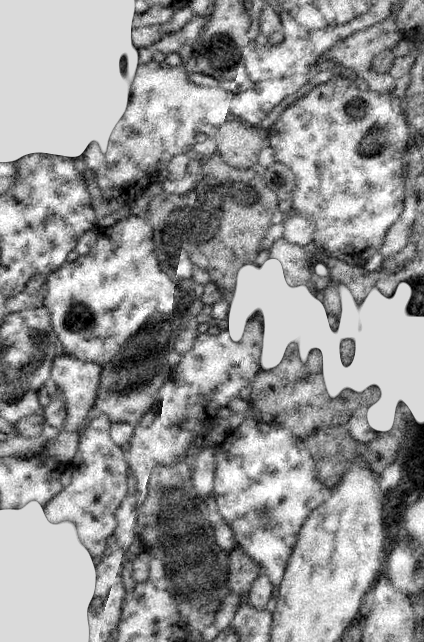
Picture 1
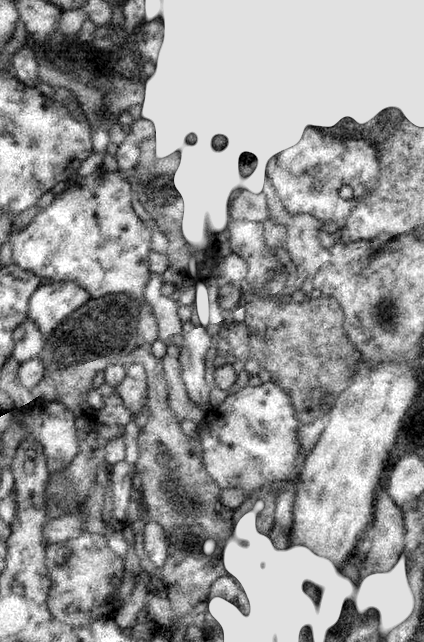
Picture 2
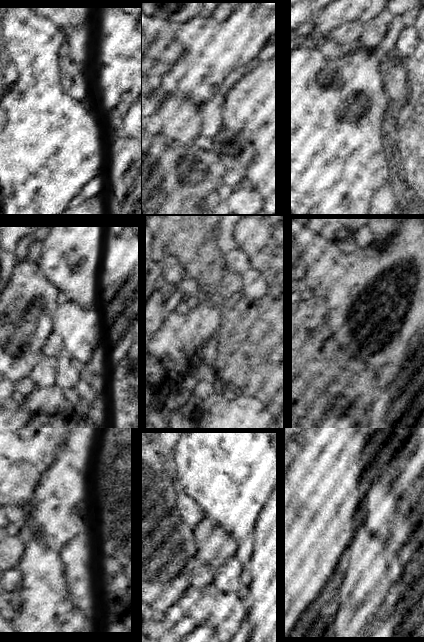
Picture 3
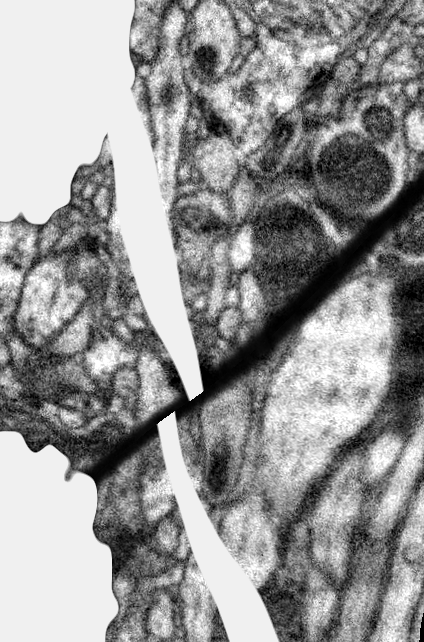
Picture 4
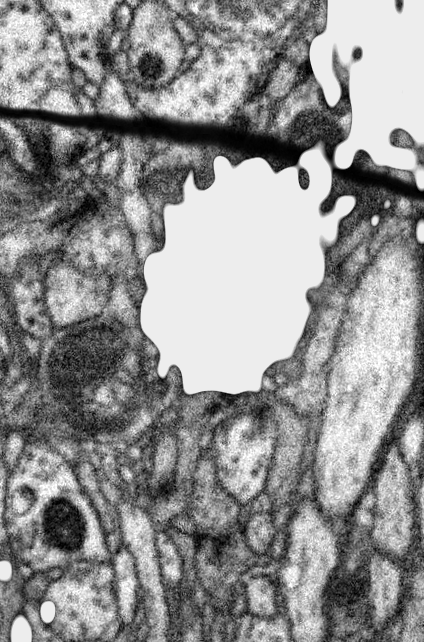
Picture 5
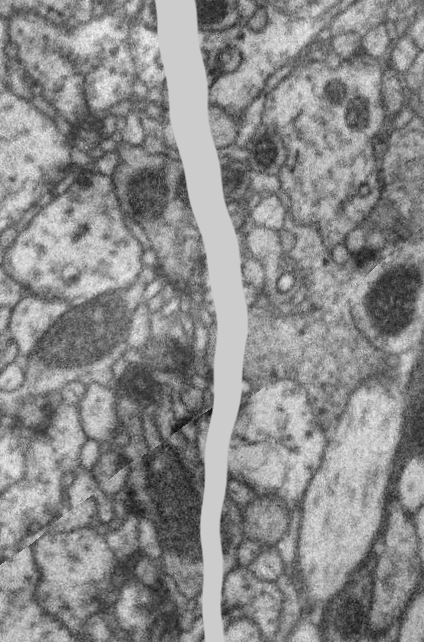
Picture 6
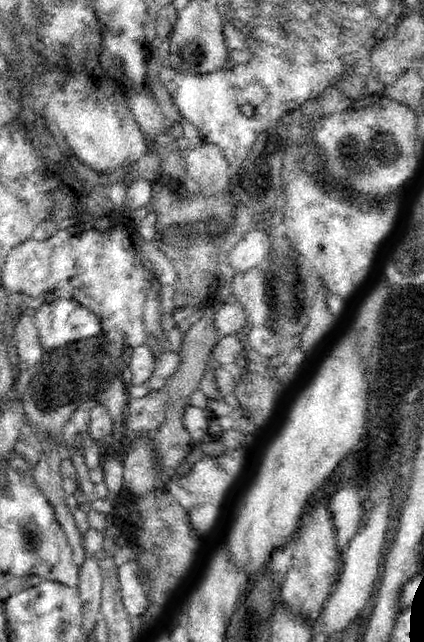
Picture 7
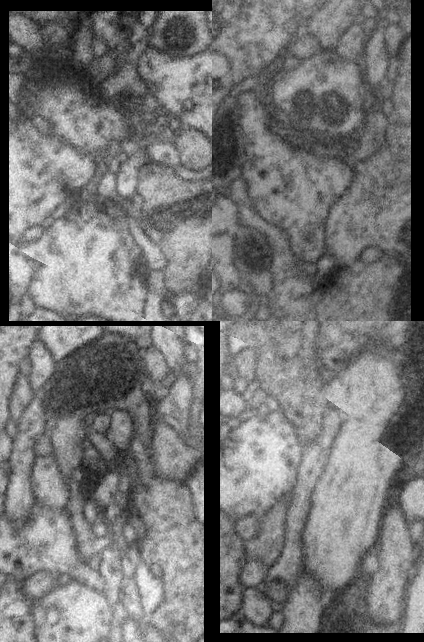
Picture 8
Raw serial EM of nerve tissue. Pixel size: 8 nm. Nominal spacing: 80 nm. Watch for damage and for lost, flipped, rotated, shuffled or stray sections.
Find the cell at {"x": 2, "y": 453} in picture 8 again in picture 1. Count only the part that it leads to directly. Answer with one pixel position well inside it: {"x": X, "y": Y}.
{"x": 22, "y": 360}

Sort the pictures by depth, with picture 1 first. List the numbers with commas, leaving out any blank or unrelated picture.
1, 3, 6, 2, 8, 7, 5, 4

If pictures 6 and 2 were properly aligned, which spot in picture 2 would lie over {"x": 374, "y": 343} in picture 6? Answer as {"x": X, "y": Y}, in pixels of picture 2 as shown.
{"x": 368, "y": 349}

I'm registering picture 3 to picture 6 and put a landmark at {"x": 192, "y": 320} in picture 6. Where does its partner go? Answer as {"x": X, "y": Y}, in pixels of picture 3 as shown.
{"x": 202, "y": 309}

